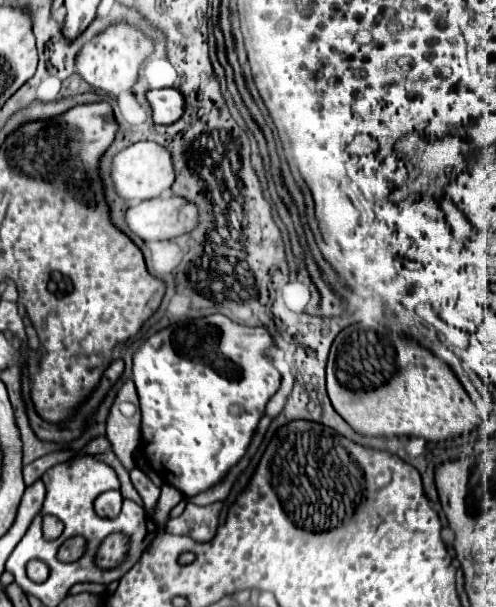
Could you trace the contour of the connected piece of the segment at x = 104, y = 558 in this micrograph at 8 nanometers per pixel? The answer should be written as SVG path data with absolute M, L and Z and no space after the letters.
M112 533L108 535L96 553L96 565L100 569L114 569L118 567L124 559L126 559L126 549L128 547L128 539L122 533Z

